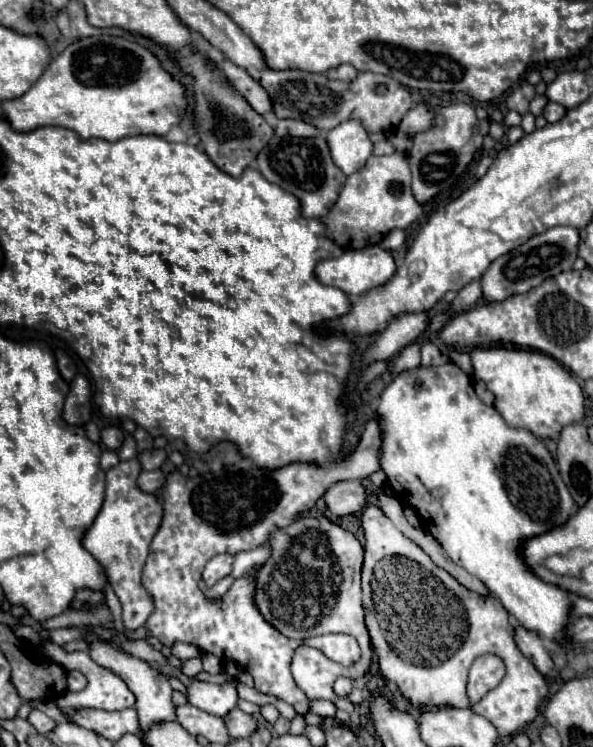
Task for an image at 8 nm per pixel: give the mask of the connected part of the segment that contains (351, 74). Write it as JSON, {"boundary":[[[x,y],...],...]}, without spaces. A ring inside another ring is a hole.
{"boundary":[[[339,65],[339,67],[331,69],[331,71],[327,73],[327,77],[337,79],[337,81],[353,81],[353,79],[357,77],[357,71],[355,71],[355,67],[351,67],[351,65]]]}

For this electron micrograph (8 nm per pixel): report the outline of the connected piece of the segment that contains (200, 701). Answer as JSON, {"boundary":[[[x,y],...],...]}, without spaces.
{"boundary":[[[193,681],[187,689],[189,689],[189,695],[187,695],[189,703],[211,715],[225,717],[231,709],[237,707],[237,701],[239,701],[237,689],[231,683],[215,685],[215,683]]]}

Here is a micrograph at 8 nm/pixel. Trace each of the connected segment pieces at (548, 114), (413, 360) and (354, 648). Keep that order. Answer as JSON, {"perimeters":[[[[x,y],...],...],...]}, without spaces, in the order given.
{"perimeters":[[[[549,103],[549,105],[545,107],[543,117],[545,117],[549,123],[557,123],[559,119],[565,117],[565,113],[567,113],[567,109],[565,109],[563,105],[559,105],[559,103]]],[[[411,343],[401,351],[401,357],[395,361],[393,371],[401,373],[407,369],[415,369],[421,365],[421,353],[419,353],[419,343]]],[[[337,633],[337,635],[331,635],[331,641],[333,641],[331,643],[331,659],[335,663],[351,667],[355,661],[359,661],[361,651],[359,651],[357,641],[351,635]]]]}

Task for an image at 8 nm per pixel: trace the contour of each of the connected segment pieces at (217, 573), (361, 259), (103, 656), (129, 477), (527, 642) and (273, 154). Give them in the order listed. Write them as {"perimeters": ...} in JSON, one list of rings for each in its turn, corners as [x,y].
{"perimeters":[[[[223,553],[223,555],[213,557],[213,559],[207,563],[207,567],[205,567],[205,571],[203,571],[203,579],[205,579],[207,587],[213,587],[219,579],[223,579],[223,577],[229,577],[229,575],[231,575],[233,559],[235,559],[233,555]]],[[[371,245],[365,249],[357,249],[357,251],[347,251],[345,255],[337,257],[337,259],[325,259],[317,265],[315,275],[321,283],[331,285],[331,287],[339,287],[341,291],[345,291],[351,299],[367,293],[367,289],[385,285],[393,275],[395,275],[395,259],[389,251],[381,249],[379,245]]],[[[87,635],[87,639],[91,641],[91,649],[89,649],[91,659],[97,665],[101,665],[101,667],[113,671],[115,675],[119,675],[127,683],[131,693],[135,695],[135,711],[137,711],[137,717],[139,717],[139,731],[147,731],[151,725],[157,725],[157,723],[177,721],[177,717],[175,717],[175,707],[177,705],[173,703],[173,689],[161,673],[151,669],[143,659],[137,659],[133,655],[115,651],[107,641],[101,641],[95,635]]],[[[139,457],[129,461],[119,461],[107,471],[105,503],[93,521],[91,529],[83,537],[83,547],[107,569],[113,591],[123,605],[123,625],[127,629],[137,629],[145,625],[147,617],[153,613],[153,601],[141,583],[141,573],[145,559],[149,555],[149,545],[157,533],[163,519],[163,505],[157,495],[143,493],[137,487],[137,477],[141,473]]],[[[517,625],[515,627],[515,641],[517,641],[517,647],[521,649],[521,653],[535,665],[535,669],[541,675],[547,675],[553,669],[553,661],[551,661],[549,653],[545,651],[543,641],[537,633],[527,631],[521,625]]],[[[325,135],[313,139],[273,137],[269,145],[259,153],[257,167],[267,181],[277,183],[285,191],[299,197],[303,217],[315,217],[315,219],[321,219],[329,213],[331,205],[335,205],[339,197],[339,189],[343,189],[343,181],[347,179],[343,171],[333,163]]]]}

